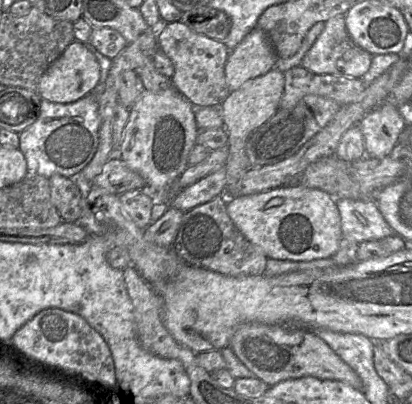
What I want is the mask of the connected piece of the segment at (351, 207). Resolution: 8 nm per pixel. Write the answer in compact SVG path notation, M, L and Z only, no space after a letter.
M337 199L342 235L362 243L393 234L374 200Z

